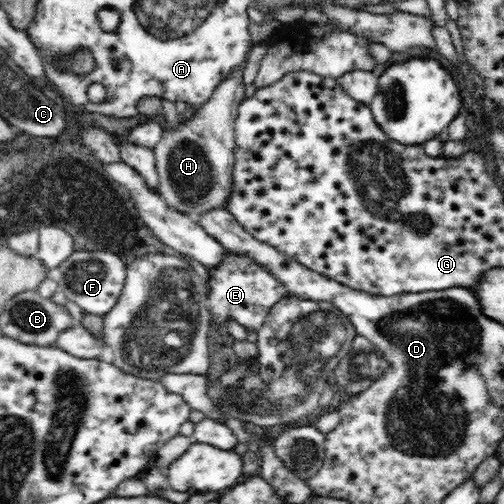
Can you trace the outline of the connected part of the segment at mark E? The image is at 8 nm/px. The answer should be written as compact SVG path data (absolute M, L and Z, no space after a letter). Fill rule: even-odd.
M229 252L221 261L222 265L209 272L210 292L207 294L210 318L216 323L224 323L234 319L248 332L258 332L264 324L266 315L281 298L290 294L287 288L266 267L258 265L256 261Z

